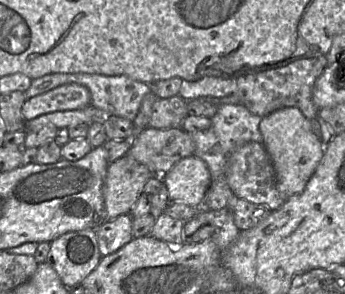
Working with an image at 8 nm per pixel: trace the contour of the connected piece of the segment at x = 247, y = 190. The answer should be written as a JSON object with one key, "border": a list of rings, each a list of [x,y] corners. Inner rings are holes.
{"border":[[[247,142],[230,154],[226,169],[226,182],[237,198],[266,205],[271,211],[279,209],[287,200],[277,189],[275,170],[262,142]]]}

